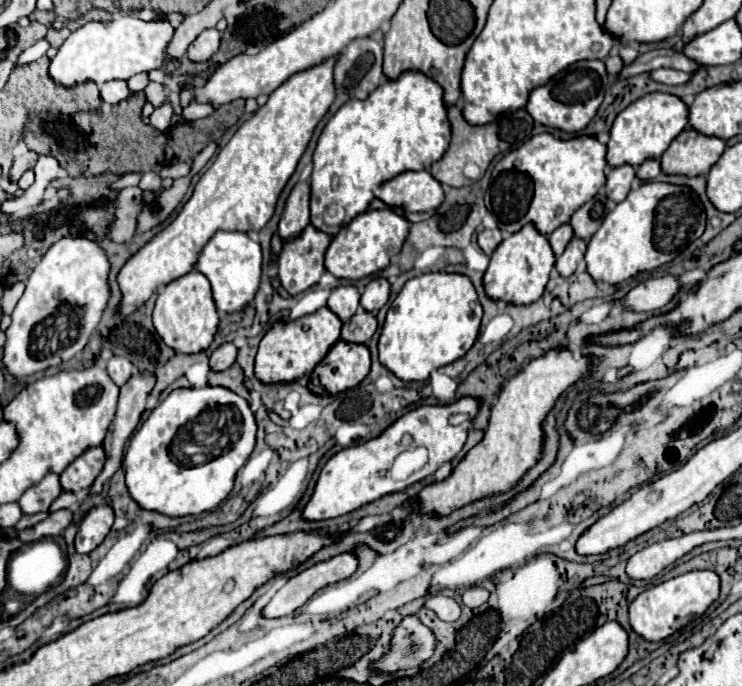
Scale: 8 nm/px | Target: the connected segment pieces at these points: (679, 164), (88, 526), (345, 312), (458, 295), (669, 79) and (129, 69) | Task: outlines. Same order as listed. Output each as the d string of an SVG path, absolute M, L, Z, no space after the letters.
M686 127L664 151L660 159L662 173L666 175L708 175L712 165L720 159L726 143L718 137L706 137Z
M108 505L92 507L86 513L86 517L82 519L80 529L76 533L76 541L74 541L76 551L78 553L90 553L90 551L94 551L104 541L104 537L108 535L112 523L114 523L114 511L112 511L112 507L108 507Z
M344 285L344 287L332 289L326 307L332 313L336 313L340 321L348 321L358 309L358 301L360 301L358 289L354 285Z
M426 273L406 281L388 309L378 339L380 363L402 381L426 381L438 367L464 357L480 331L482 307L474 285L458 273Z
M656 69L650 75L652 75L652 79L666 83L666 85L684 85L690 81L690 73L682 73L676 69Z
M122 15L122 17L118 17L114 21L108 21L108 23L90 21L84 27L80 27L78 31L74 31L62 43L62 47L56 53L56 57L50 61L48 75L56 85L76 87L76 85L86 83L86 81L94 81L94 83L100 85L100 83L106 83L110 79L130 79L136 73L162 69L164 59L166 59L164 47L170 43L172 35L174 35L174 27L168 21L150 21L150 23L146 23L146 21L142 21L138 17L132 17L132 15Z

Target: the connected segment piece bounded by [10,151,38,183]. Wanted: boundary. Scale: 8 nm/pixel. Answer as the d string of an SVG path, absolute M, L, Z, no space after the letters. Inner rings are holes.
M28 151L28 153L20 155L20 157L16 157L16 159L14 159L14 165L12 165L12 169L10 169L10 179L12 179L14 183L18 183L18 179L22 177L22 173L34 167L36 159L38 159L38 155L36 155L34 151Z

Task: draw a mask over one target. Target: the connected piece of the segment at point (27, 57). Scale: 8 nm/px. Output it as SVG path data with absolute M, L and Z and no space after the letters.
M38 41L36 45L32 45L32 47L28 47L24 53L20 53L20 57L18 57L18 61L14 63L14 67L20 67L20 65L26 65L26 63L32 63L32 61L36 61L36 59L40 59L46 51L48 51L48 41Z

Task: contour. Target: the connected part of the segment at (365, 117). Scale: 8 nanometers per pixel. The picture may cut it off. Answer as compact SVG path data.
M406 71L396 81L386 81L376 91L370 93L368 99L358 101L350 99L344 103L336 115L330 117L326 123L314 157L312 157L312 181L310 181L310 223L328 235L336 235L338 227L328 227L322 221L322 213L330 203L338 203L346 209L344 223L348 225L356 215L364 213L370 203L376 199L376 189L384 183L394 179L404 171L420 171L430 169L448 149L450 143L450 123L446 117L446 105L442 101L442 87L418 71Z

